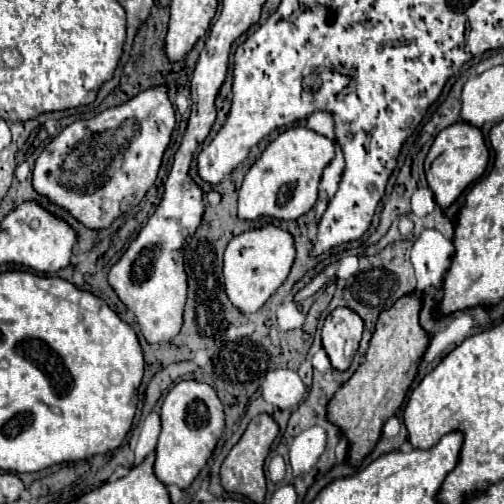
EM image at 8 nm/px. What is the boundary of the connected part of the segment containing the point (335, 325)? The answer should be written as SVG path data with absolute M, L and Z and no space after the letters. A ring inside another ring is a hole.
M336 307L324 321L322 345L334 369L348 369L362 339L362 319L348 307Z

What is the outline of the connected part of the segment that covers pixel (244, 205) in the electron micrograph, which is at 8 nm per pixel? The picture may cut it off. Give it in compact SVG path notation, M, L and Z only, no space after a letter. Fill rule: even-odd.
M296 125L282 131L260 155L260 159L248 169L238 197L238 217L276 217L296 219L310 211L318 199L318 183L324 167L334 157L334 141L304 127Z

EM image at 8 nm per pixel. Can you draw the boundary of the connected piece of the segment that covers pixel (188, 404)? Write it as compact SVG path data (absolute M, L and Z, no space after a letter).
M186 379L176 383L164 397L160 419L162 419L162 433L156 449L154 473L164 485L174 483L180 489L186 489L206 465L208 457L212 455L222 435L224 429L222 401L218 399L214 387L210 387L208 383Z

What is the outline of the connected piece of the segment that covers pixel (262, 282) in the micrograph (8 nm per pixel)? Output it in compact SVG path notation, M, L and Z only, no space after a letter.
M272 223L236 235L228 243L224 253L224 279L226 279L228 299L232 299L232 305L248 313L258 311L288 277L294 255L296 255L294 237Z

